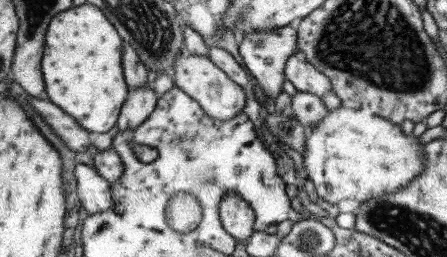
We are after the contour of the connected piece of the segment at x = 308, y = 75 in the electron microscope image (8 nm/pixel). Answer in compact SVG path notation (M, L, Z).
M293 54L285 61L284 80L289 80L297 91L310 92L319 98L325 92L332 91L330 80L326 76L307 61L300 62Z

